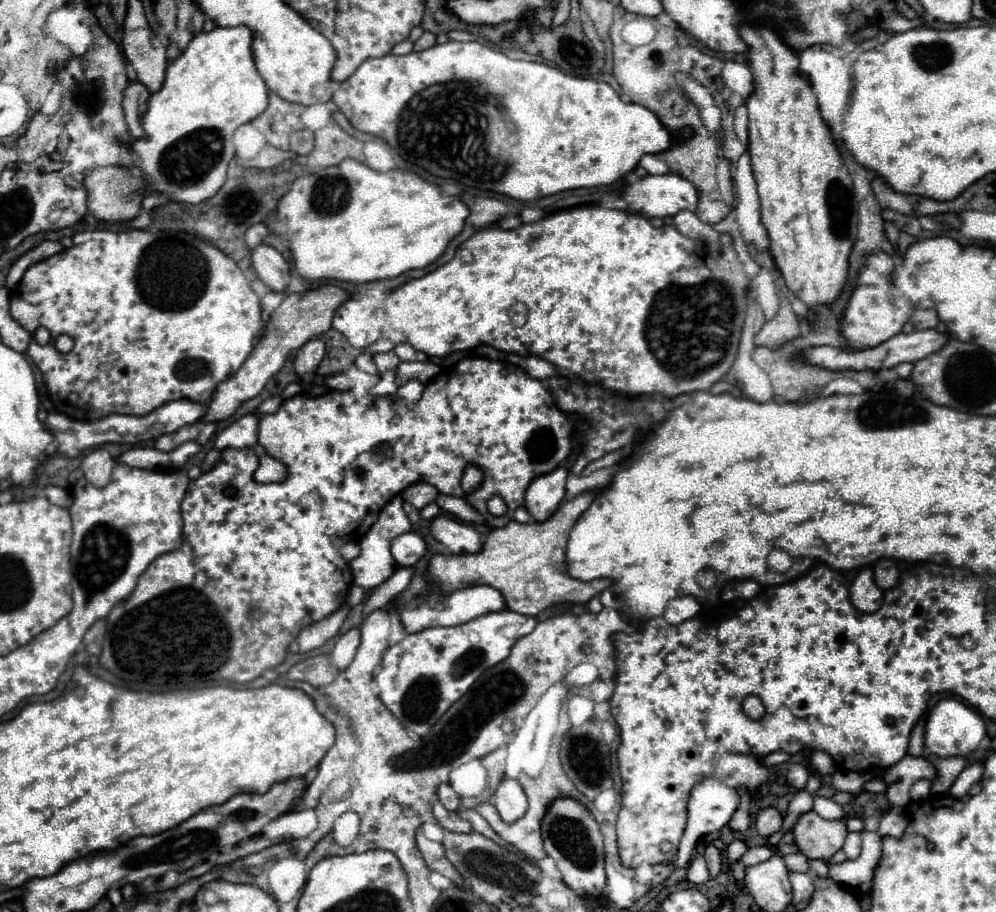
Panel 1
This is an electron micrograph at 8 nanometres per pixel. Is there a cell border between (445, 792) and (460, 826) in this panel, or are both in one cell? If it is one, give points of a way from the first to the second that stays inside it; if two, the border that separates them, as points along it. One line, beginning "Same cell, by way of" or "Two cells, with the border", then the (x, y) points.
Two cells, with the border (435, 798), (439, 800), (439, 802), (441, 802), (441, 804), (443, 804), (443, 806), (447, 810), (458, 811)

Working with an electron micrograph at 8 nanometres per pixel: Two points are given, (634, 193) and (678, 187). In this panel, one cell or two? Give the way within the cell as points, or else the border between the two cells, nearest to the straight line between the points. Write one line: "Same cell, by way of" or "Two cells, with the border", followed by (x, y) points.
Same cell, by way of (637, 190)

